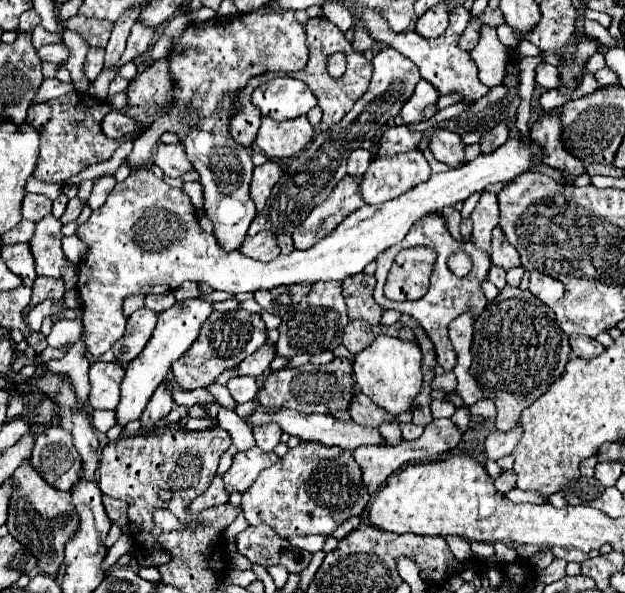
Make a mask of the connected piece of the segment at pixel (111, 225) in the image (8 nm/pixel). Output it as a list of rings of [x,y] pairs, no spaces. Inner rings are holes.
[[[519,135],[509,137],[505,145],[497,147],[491,153],[481,153],[477,159],[469,161],[465,167],[461,167],[457,171],[435,173],[429,177],[427,183],[421,183],[421,185],[413,187],[411,191],[407,191],[387,203],[363,205],[361,209],[351,213],[335,231],[331,231],[327,237],[323,237],[319,243],[315,243],[315,247],[305,249],[305,251],[293,251],[291,255],[279,255],[277,259],[273,259],[269,263],[251,259],[251,257],[243,255],[239,249],[223,251],[223,247],[219,247],[219,241],[215,239],[215,235],[209,235],[201,229],[195,207],[191,205],[187,195],[183,195],[181,189],[173,189],[163,179],[155,177],[149,167],[139,167],[139,169],[131,171],[131,175],[123,183],[117,183],[115,189],[111,191],[111,195],[107,197],[105,205],[95,209],[91,213],[89,221],[75,231],[89,245],[89,251],[83,259],[83,263],[79,265],[79,283],[77,283],[81,303],[83,303],[81,321],[87,331],[87,337],[85,337],[87,349],[91,351],[93,357],[101,357],[105,351],[111,349],[111,345],[117,339],[121,339],[125,335],[127,321],[123,317],[123,301],[129,295],[169,293],[169,291],[175,291],[185,281],[207,283],[213,289],[227,291],[233,295],[255,293],[259,289],[275,289],[275,287],[293,285],[293,283],[315,283],[315,281],[331,281],[331,279],[343,281],[345,277],[361,273],[367,263],[375,261],[391,245],[401,243],[405,239],[405,235],[409,233],[409,229],[413,227],[413,223],[417,223],[425,215],[441,213],[445,207],[455,207],[457,203],[465,201],[469,195],[481,193],[489,183],[505,183],[505,181],[509,183],[515,177],[519,177],[521,173],[533,169],[537,163],[543,163],[543,153],[539,151],[539,147],[535,147],[533,139],[523,141]]]

